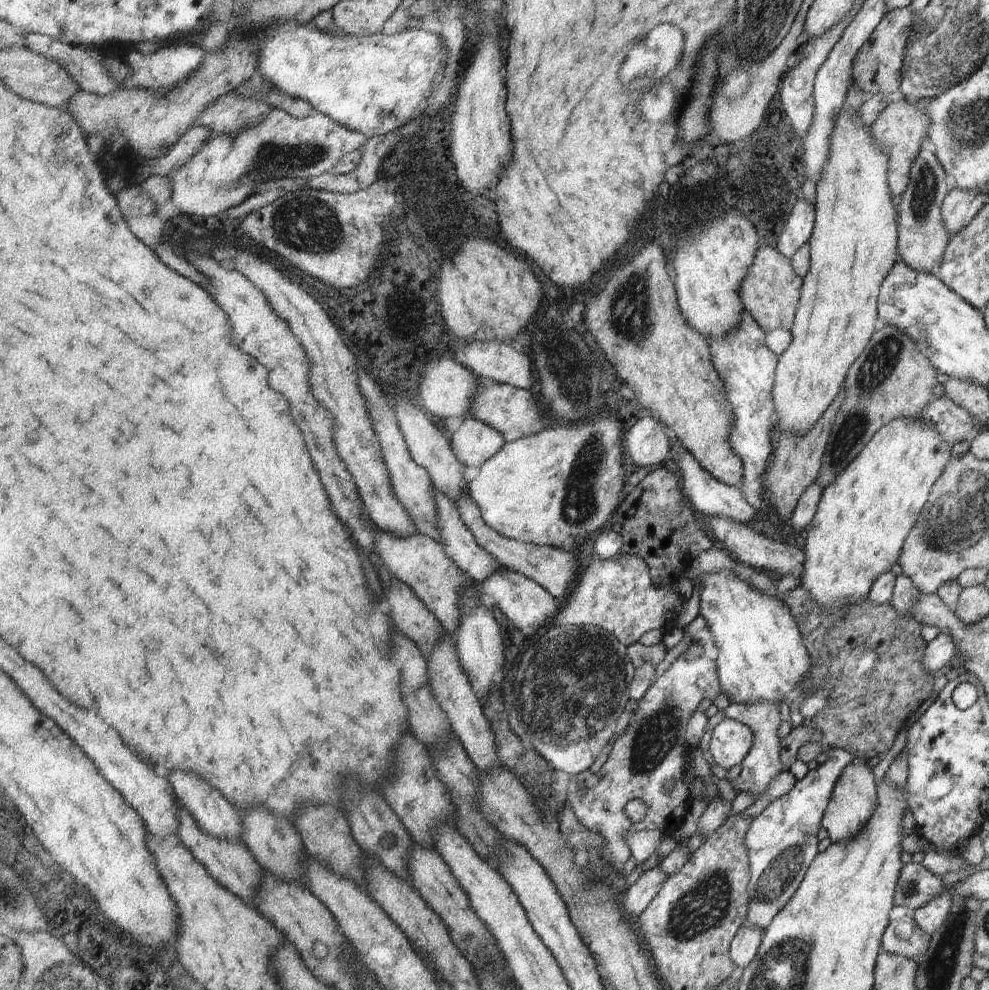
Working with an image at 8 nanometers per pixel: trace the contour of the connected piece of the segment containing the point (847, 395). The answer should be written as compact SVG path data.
M878 325L865 348L849 365L843 384L844 399L834 416L815 480L821 490L853 460L878 428L897 417L919 419L920 412L932 397L935 384L936 370L918 351L916 344L893 325Z

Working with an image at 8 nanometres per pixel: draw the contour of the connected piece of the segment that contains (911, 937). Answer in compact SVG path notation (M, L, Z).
M909 915L888 920L880 938L881 950L906 957L923 956L929 936Z

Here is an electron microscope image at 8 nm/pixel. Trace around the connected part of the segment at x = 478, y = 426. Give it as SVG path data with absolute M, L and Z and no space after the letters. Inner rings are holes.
M473 417L463 420L451 436L453 452L466 466L481 468L505 446L505 437L485 421Z

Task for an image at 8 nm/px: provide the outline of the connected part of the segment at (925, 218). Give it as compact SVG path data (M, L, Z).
M920 148L917 156L912 160L908 179L905 190L895 201L897 258L901 259L911 270L937 277L938 272L933 274L931 266L939 264L949 238L941 218L940 206L943 197L954 186L953 180L943 170L935 155L923 148Z

